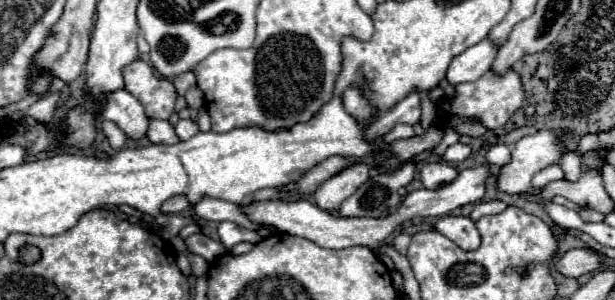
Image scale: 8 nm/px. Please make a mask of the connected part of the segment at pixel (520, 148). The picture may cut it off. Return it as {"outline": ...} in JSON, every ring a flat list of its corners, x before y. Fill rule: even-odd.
{"outline":[[538,131,530,137,522,137,512,147,512,159,510,163,500,167,496,187,502,193,522,193,522,191,534,191,530,185,532,177,548,167,560,161,562,149,558,147,564,141,564,133,558,131]]}

